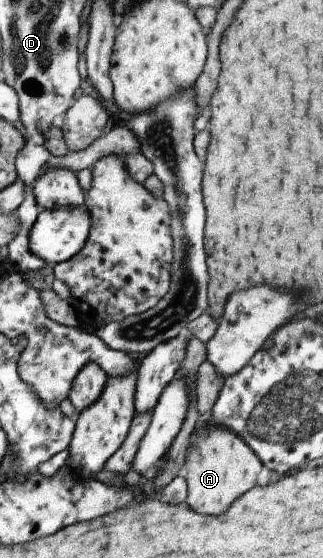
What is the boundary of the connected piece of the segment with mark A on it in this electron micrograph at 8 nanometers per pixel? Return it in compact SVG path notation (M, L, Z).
M200 420L193 431L186 455L186 467L182 474L188 484L187 503L194 507L194 511L202 515L218 515L226 511L238 497L246 494L257 485L258 475L262 471L263 465L260 459L254 455L250 447L234 431L228 431L226 427L220 425L206 425L206 420Z

